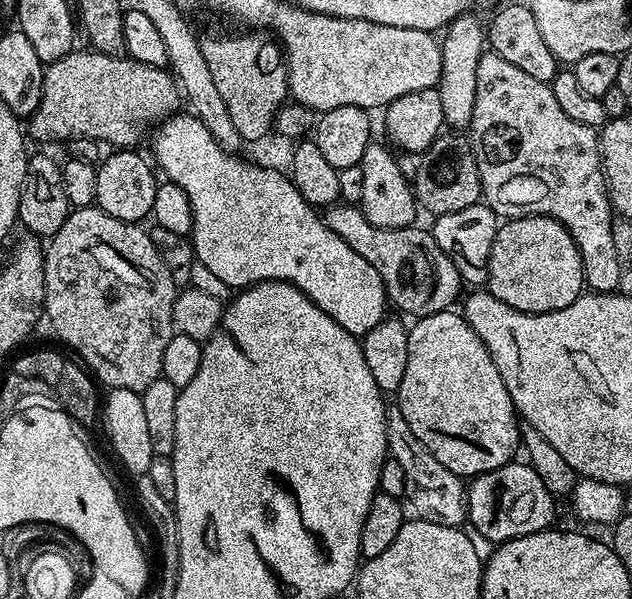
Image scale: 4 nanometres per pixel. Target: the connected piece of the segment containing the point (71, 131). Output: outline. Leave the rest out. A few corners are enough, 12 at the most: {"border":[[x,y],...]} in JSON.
{"border":[[79,49],[45,68],[31,140],[139,146],[181,108],[167,68]]}

